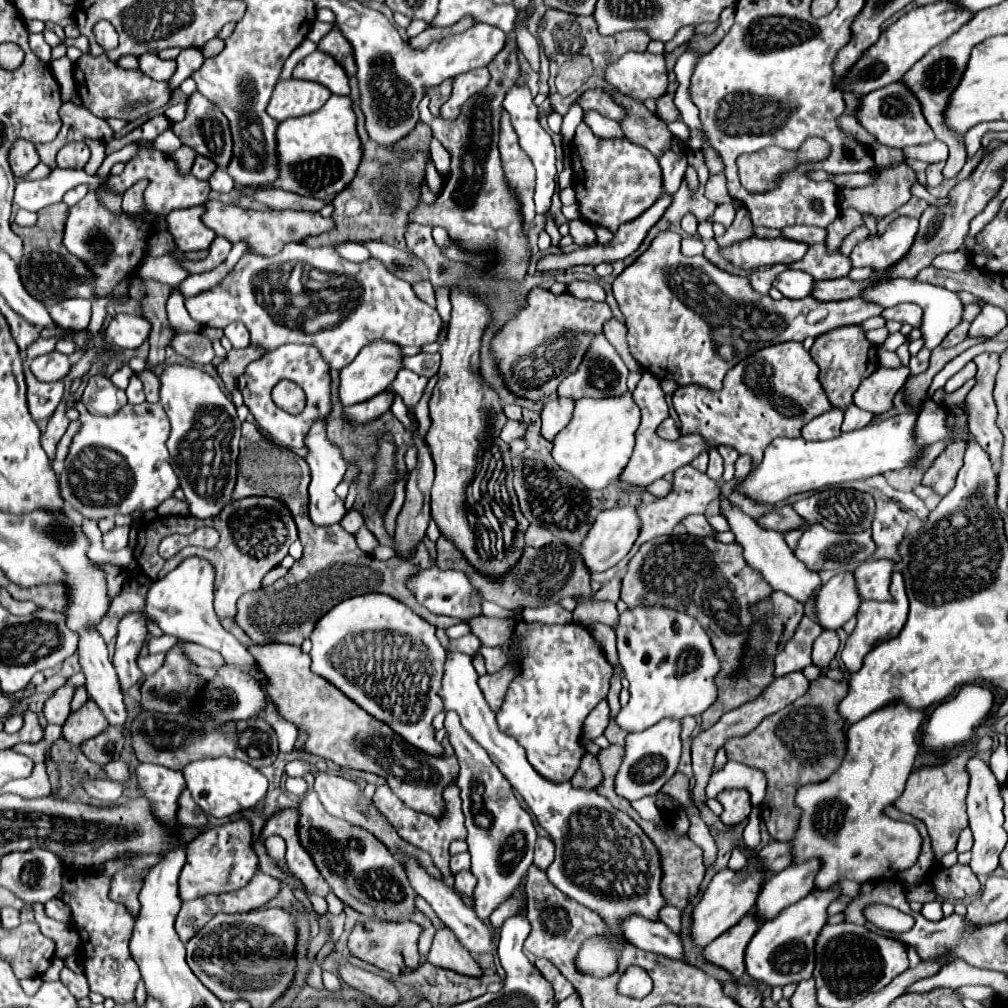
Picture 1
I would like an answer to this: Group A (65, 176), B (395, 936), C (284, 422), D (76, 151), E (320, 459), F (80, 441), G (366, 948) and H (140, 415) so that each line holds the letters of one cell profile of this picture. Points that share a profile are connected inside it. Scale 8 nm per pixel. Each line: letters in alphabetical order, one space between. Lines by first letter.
A
B G
C
D
E
F H

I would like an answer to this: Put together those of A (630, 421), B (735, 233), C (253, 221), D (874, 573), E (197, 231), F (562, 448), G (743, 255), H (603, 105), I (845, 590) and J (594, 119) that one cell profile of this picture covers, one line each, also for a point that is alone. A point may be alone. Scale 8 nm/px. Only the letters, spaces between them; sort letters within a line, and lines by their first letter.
A F
B
C
D
E
G
H
I
J

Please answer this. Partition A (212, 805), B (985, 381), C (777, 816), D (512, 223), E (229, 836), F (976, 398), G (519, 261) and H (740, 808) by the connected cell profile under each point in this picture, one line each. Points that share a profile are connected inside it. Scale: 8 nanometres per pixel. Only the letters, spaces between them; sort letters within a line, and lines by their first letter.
A
B F
C
D G
E
H

